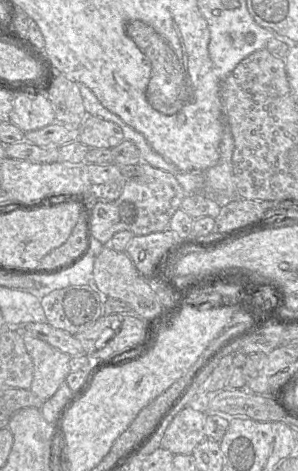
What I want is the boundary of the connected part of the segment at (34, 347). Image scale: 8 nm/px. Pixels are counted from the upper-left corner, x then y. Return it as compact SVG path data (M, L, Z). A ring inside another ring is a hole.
M22 333L22 337L34 367L30 390L42 400L47 400L56 393L70 373L71 356L31 333Z

